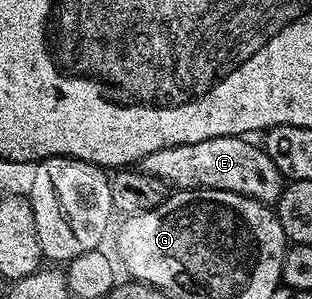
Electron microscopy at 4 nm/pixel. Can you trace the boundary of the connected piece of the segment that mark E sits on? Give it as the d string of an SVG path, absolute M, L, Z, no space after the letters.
M245 136L204 139L191 145L164 147L148 155L140 163L142 172L157 175L167 186L180 189L223 189L236 195L256 199L271 207L277 206L284 188L282 172L272 163L261 144L253 145Z

